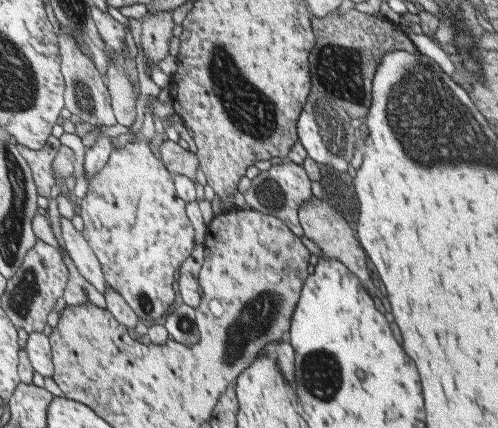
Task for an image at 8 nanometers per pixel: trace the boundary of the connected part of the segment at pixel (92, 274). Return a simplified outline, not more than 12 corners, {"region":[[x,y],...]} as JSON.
{"region":[[61,217],[64,248],[78,270],[106,294],[103,266],[83,232]]}

